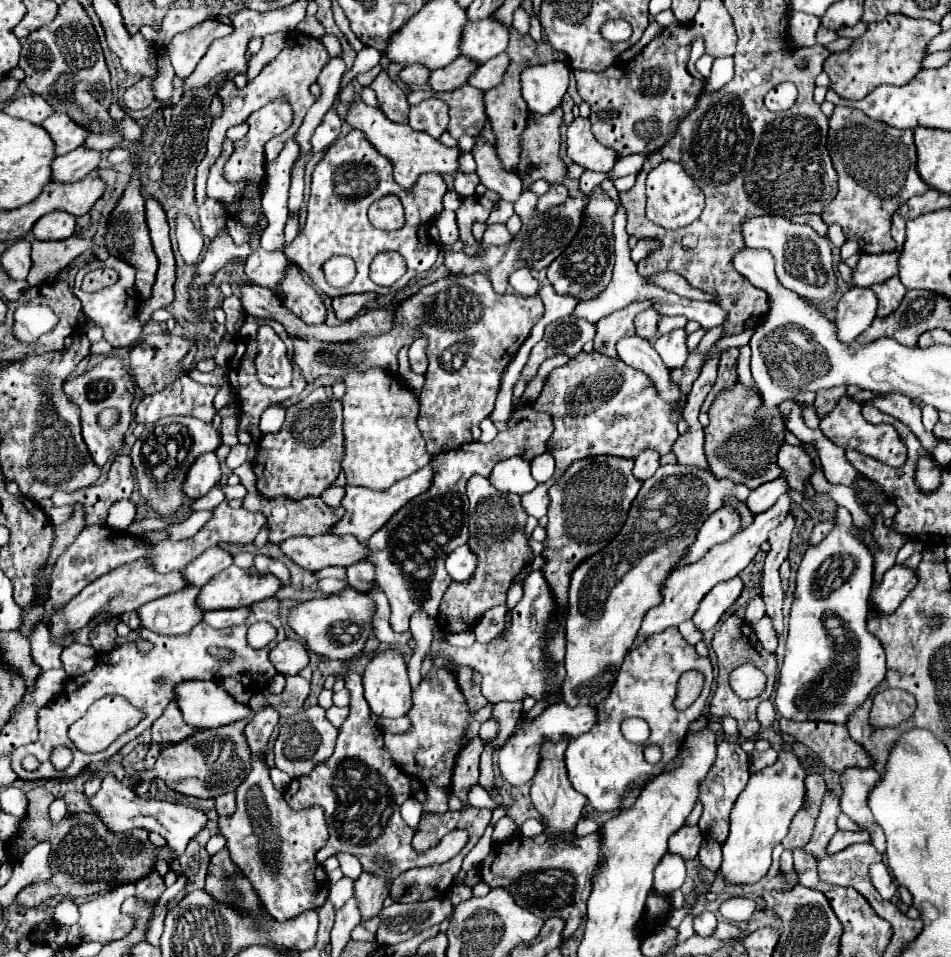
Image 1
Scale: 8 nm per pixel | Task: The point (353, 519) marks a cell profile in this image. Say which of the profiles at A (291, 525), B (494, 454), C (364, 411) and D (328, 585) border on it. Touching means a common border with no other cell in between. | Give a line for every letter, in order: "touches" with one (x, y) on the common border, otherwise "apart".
A: touches (339, 519)
B: touches (406, 502)
C: touches (388, 486)
D: apart

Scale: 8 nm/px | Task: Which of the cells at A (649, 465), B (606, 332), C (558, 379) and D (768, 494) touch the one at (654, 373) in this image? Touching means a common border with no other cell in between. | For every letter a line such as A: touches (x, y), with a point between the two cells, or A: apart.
A: apart
B: touches (617, 343)
C: touches (651, 380)
D: apart

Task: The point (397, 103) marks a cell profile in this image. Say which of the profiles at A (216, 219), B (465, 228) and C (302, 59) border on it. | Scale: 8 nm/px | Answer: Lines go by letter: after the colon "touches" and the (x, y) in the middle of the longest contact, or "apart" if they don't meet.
A: apart
B: apart
C: apart

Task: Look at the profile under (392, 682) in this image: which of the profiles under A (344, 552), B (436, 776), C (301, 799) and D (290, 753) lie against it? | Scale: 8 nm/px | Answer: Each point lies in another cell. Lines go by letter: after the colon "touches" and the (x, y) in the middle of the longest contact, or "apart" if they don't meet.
A: apart
B: touches (412, 702)
C: touches (363, 694)
D: apart

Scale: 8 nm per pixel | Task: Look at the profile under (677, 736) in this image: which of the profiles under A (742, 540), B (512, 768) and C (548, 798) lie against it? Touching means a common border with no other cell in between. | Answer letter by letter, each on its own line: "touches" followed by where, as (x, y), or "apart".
A: touches (662, 632)
B: touches (591, 727)
C: touches (567, 774)

